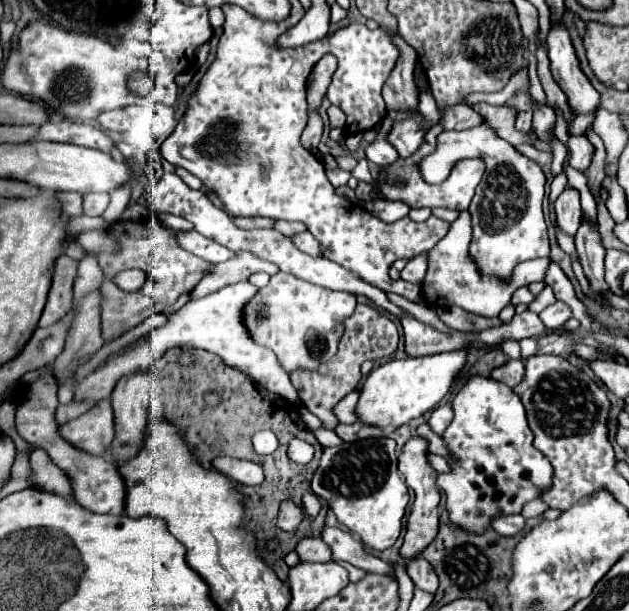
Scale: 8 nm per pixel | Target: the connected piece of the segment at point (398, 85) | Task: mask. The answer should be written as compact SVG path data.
M394 37L394 43L402 51L402 57L398 59L394 71L390 73L382 89L386 109L416 115L418 113L418 89L414 83L414 65L416 65L418 55L400 37Z

